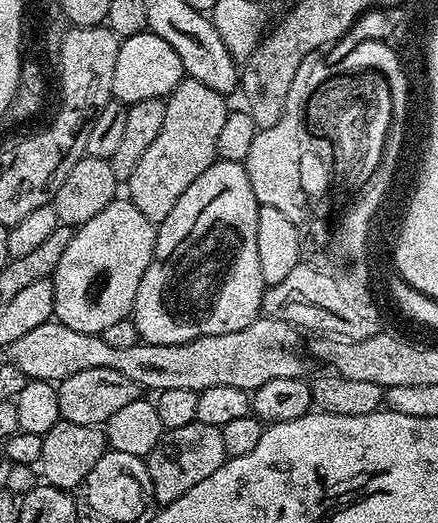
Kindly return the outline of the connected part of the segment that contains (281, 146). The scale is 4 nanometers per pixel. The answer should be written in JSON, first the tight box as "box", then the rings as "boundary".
{"box":[244,54,316,225],"boundary":[[[306,54],[308,60],[302,58],[302,66],[298,66],[298,74],[294,74],[294,83],[286,94],[286,106],[282,110],[282,118],[274,122],[274,126],[257,131],[254,143],[250,145],[250,154],[244,159],[244,169],[250,178],[250,190],[254,190],[254,198],[262,206],[274,206],[290,222],[296,225],[309,219],[308,203],[310,197],[304,192],[301,183],[301,172],[297,171],[297,157],[300,157],[300,105],[304,100],[304,92],[308,92],[308,76],[312,76],[312,64],[316,64],[316,56]]]}

